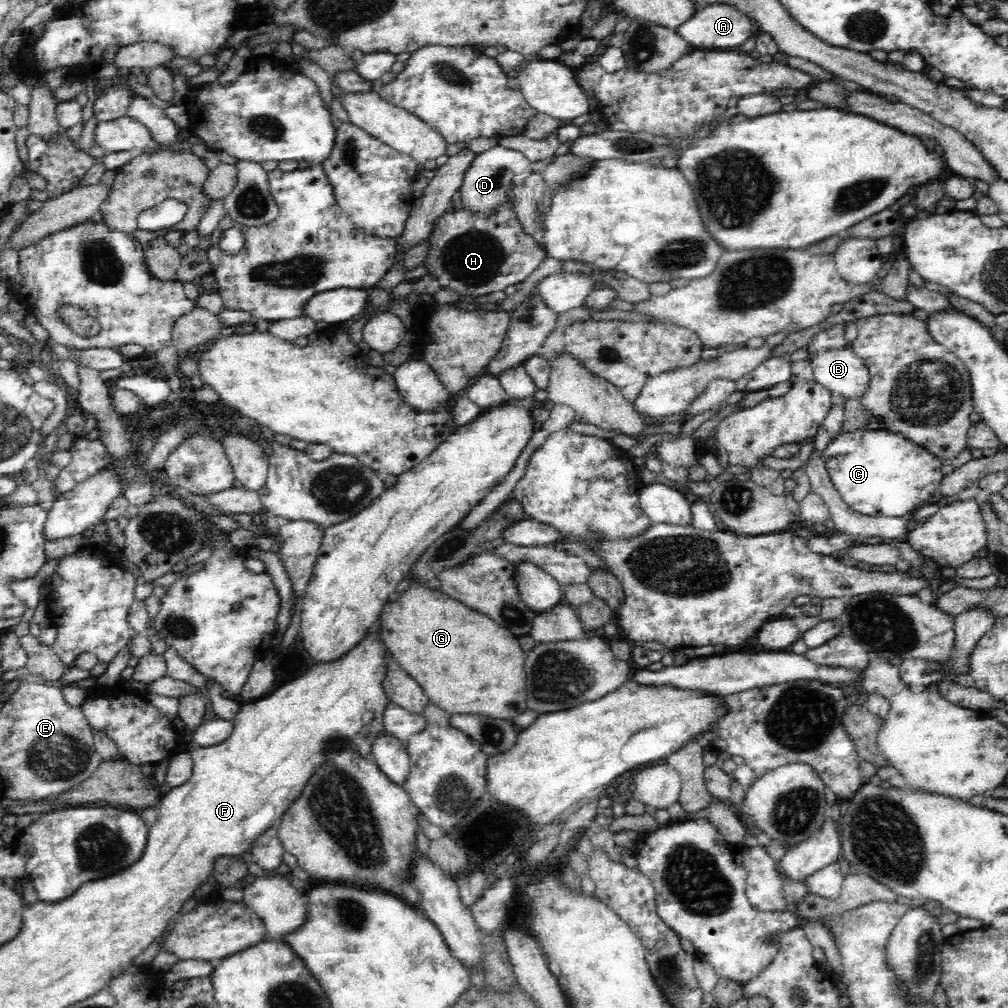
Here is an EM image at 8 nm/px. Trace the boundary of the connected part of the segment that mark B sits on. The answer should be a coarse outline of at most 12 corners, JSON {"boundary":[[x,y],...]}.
{"boundary":[[851,348],[820,349],[815,382],[855,400],[868,388],[866,364]]}

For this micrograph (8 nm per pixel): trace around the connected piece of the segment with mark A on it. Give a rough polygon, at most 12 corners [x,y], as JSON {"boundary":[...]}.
{"boundary":[[714,3],[675,29],[695,48],[730,50],[756,22]]}

